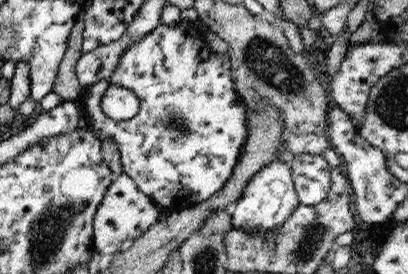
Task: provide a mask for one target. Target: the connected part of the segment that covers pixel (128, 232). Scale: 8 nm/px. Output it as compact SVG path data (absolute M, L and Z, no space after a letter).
M124 172L114 176L92 216L92 237L96 251L99 255L118 252L124 245L134 241L156 222L159 213L156 204L148 196L139 192L134 181Z

